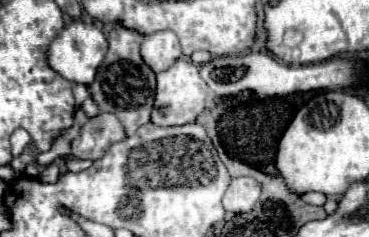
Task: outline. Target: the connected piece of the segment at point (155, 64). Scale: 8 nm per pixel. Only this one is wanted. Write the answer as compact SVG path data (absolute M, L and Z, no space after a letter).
M163 30L163 32L155 32L155 34L149 34L143 38L141 56L143 56L145 64L157 74L157 72L163 72L165 68L169 68L183 54L181 54L177 36L169 30Z

